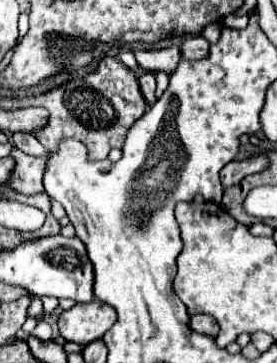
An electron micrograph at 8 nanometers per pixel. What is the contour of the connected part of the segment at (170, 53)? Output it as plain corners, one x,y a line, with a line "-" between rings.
167,47
167,49
135,51
135,59
147,71
165,71
171,75
181,61
181,49
179,47

